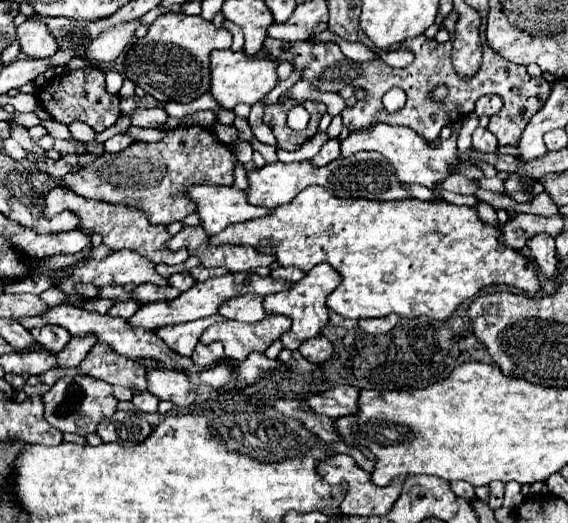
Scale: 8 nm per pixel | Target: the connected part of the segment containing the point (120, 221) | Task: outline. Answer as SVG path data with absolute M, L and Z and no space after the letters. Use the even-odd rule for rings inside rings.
M55 186L47 194L47 206L49 206L47 208L49 216L53 216L51 212L59 212L59 210L75 212L81 218L81 230L89 232L89 234L101 234L103 242L113 250L129 248L133 252L147 256L155 264L159 264L159 262L177 264L177 262L185 260L187 250L171 252L167 248L167 242L171 238L171 234L167 232L167 226L165 224L157 224L157 226L149 224L149 218L139 208L131 208L131 206L125 206L125 204L109 204L109 202L101 202L101 200L89 200L89 198L83 198L83 196L71 192L69 188L63 188L63 186ZM141 222L143 222L143 230L141 230Z

